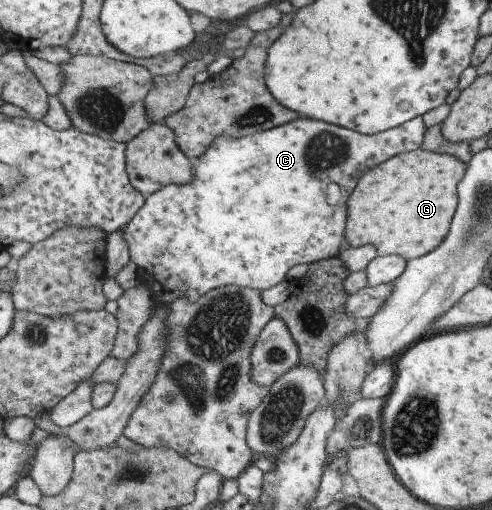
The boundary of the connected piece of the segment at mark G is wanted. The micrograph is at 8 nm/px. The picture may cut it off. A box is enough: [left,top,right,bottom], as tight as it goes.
[345,148,466,260]

